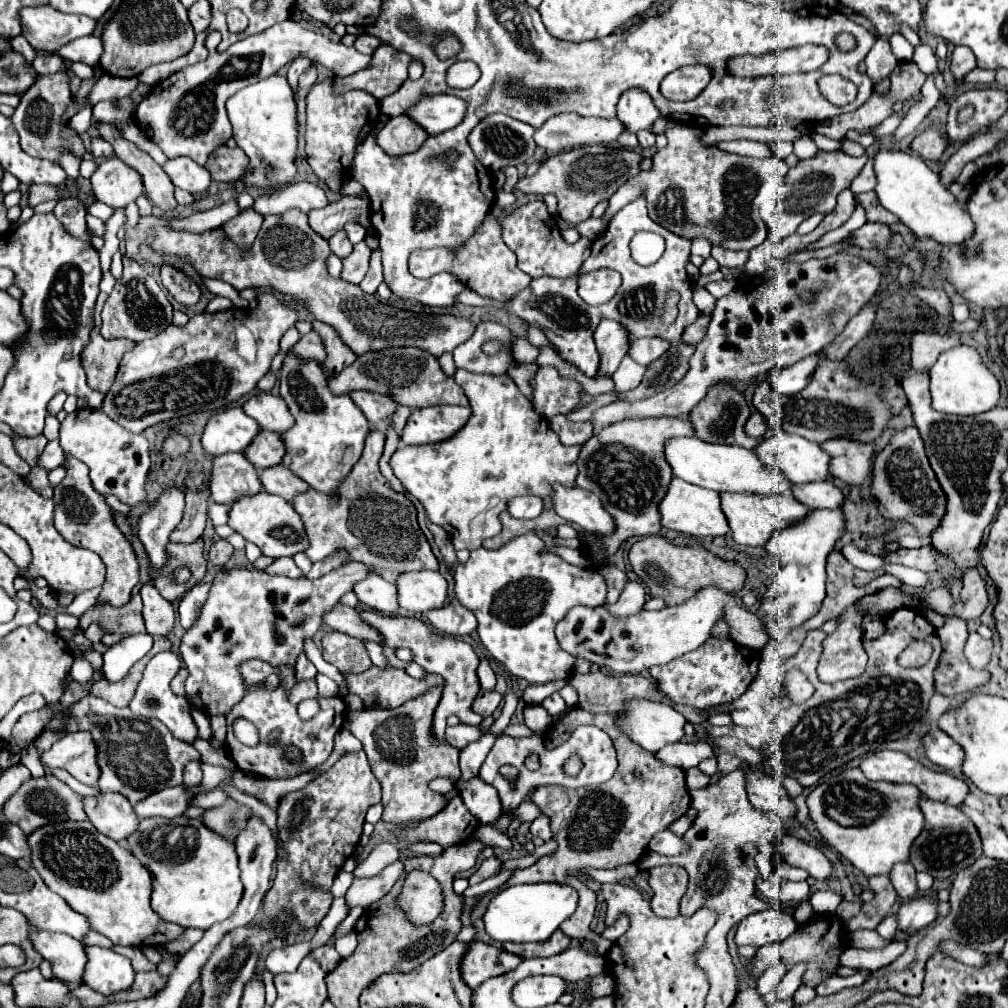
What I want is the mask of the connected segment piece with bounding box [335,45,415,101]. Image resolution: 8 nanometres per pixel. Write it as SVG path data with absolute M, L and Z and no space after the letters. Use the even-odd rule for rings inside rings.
M383 45L373 53L373 67L367 67L365 71L359 71L357 75L349 75L345 79L335 79L335 87L337 91L365 89L381 101L403 85L411 61L415 61L415 57L403 53L401 59L401 51Z

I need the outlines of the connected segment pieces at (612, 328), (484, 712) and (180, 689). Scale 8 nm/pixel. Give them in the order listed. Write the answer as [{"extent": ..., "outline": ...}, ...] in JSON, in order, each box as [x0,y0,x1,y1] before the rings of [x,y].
[{"extent":[595,321,629,375],"outline":[[[601,321],[595,329],[595,343],[601,353],[601,359],[605,359],[605,363],[601,363],[601,371],[605,371],[605,375],[613,375],[619,367],[621,359],[625,357],[627,341],[629,337],[617,321]]]},{"extent":[471,691,503,719],"outline":[[[479,691],[471,709],[485,719],[485,717],[493,715],[493,711],[499,707],[501,699],[503,699],[503,695],[499,695],[497,691]]]},{"extent":[170,667,187,697],"outline":[[[181,667],[181,669],[179,669],[179,673],[175,675],[173,681],[170,683],[171,691],[173,691],[175,695],[181,695],[181,697],[185,697],[185,687],[183,687],[185,679],[187,679],[187,671],[185,671],[185,667]]]}]

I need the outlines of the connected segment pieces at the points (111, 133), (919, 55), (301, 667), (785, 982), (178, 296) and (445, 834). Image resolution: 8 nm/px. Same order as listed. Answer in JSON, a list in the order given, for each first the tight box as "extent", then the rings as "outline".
[{"extent":[97,123,177,213],"outline":[[[97,123],[97,131],[105,141],[109,141],[113,145],[119,159],[125,159],[125,163],[129,163],[129,167],[133,167],[141,173],[143,185],[145,185],[145,195],[151,199],[153,205],[157,205],[163,213],[177,207],[177,201],[173,199],[173,183],[165,175],[161,165],[157,165],[135,143],[123,139],[115,125]]]},{"extent":[915,45,943,91],"outline":[[[919,45],[915,49],[915,63],[919,65],[919,69],[925,73],[925,75],[931,75],[935,79],[935,85],[943,91],[943,77],[941,77],[941,71],[939,71],[939,65],[937,65],[937,55],[935,51],[929,47],[929,45]]]},{"extent":[295,653,317,679],"outline":[[[303,653],[301,659],[297,659],[297,665],[295,665],[295,677],[297,679],[313,679],[315,675],[317,675],[317,669],[313,667],[313,663]]]},{"extent":[777,967,801,1001],"outline":[[[795,967],[777,985],[777,1001],[789,1001],[795,993],[795,985],[799,985],[799,983],[801,983],[801,967]]]},{"extent":[161,265,201,307],"outline":[[[165,265],[161,269],[161,281],[163,281],[163,285],[167,287],[167,291],[173,295],[173,299],[177,303],[189,307],[189,305],[195,305],[199,301],[199,295],[201,295],[199,285],[191,283],[181,271]]]},{"extent":[399,795,479,847],"outline":[[[453,795],[445,807],[445,811],[437,813],[433,819],[425,819],[425,823],[417,823],[413,829],[401,829],[399,835],[403,835],[409,843],[417,841],[433,841],[443,847],[465,843],[469,835],[473,835],[479,827],[479,821],[469,813],[463,799],[459,795]]]}]

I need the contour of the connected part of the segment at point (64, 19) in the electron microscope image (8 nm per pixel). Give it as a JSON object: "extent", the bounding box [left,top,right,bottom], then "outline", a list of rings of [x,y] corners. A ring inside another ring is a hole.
{"extent":[21,5,97,53],"outline":[[[49,5],[45,7],[27,7],[21,11],[23,35],[31,47],[41,51],[57,53],[59,47],[67,45],[73,39],[91,35],[97,27],[95,19],[83,15],[65,15]]]}

